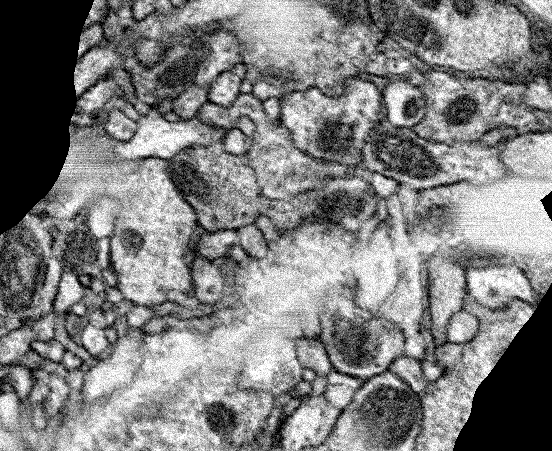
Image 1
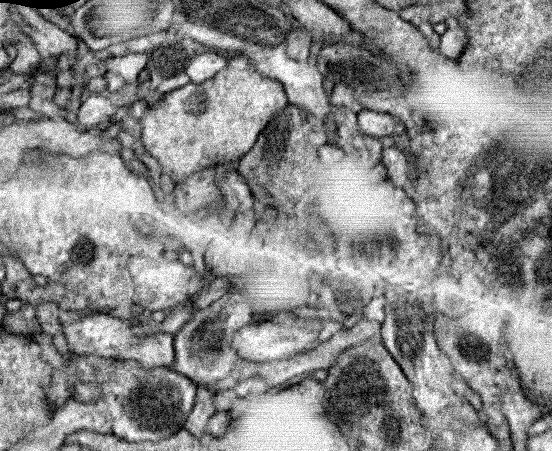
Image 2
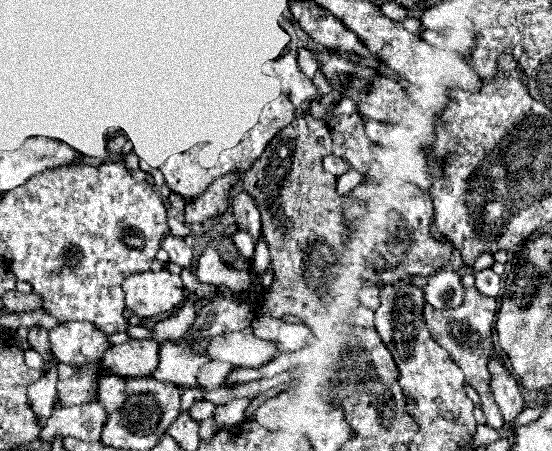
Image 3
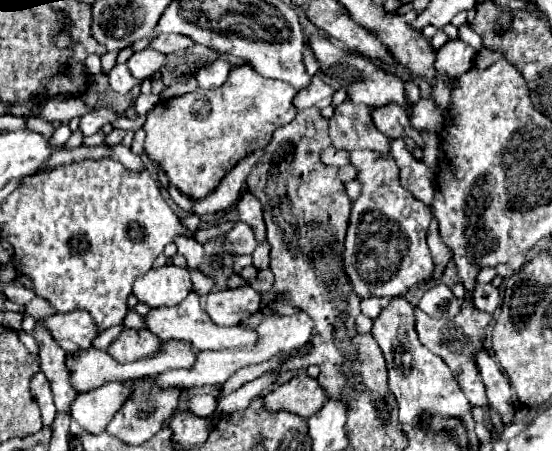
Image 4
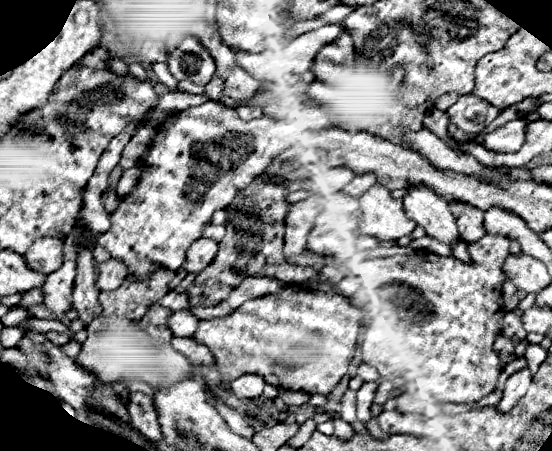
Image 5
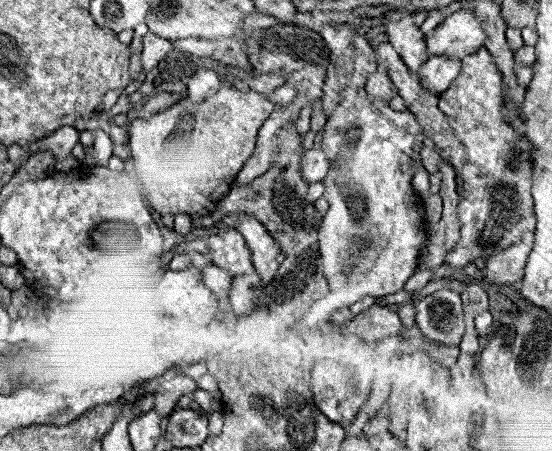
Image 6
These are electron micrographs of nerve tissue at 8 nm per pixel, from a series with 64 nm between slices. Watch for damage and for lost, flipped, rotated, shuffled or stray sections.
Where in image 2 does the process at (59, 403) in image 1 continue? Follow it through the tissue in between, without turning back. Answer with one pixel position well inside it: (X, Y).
(44, 88)

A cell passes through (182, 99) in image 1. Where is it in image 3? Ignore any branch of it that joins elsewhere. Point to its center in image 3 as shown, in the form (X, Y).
(346, 106)

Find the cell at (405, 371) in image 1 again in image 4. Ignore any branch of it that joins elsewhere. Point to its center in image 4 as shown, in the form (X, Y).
(188, 430)

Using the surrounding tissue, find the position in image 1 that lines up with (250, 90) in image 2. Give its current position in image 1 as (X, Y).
(141, 188)

